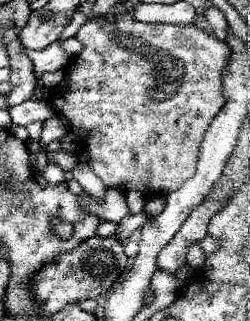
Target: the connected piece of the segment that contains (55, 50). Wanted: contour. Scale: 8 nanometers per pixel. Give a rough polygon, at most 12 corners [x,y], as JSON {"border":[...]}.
{"border":[[63,42],[41,52],[25,50],[37,74],[61,70],[69,64]]}

